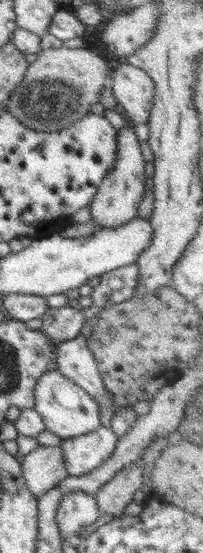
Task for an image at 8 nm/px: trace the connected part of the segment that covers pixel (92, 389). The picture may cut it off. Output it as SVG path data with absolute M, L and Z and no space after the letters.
M80 334L76 338L72 338L72 340L65 340L56 344L55 366L56 370L60 371L66 378L69 378L72 382L81 386L100 405L100 407L113 404L116 407L116 414L117 408L120 406L117 406L117 404L113 402L112 397L110 397L110 392L105 387L105 384L99 375L96 359L87 347L87 340L84 335Z

